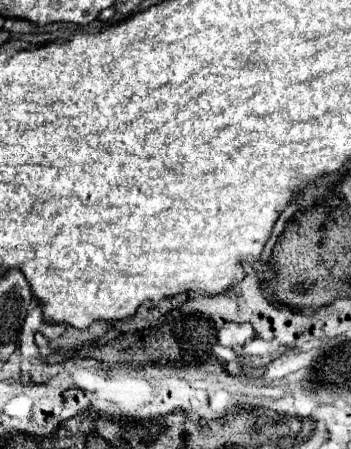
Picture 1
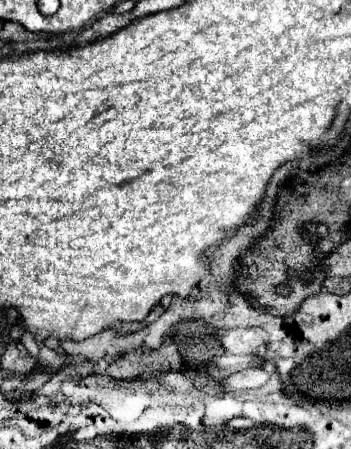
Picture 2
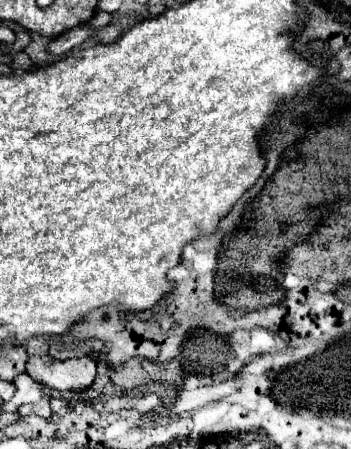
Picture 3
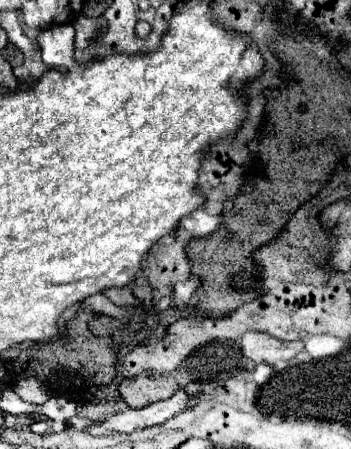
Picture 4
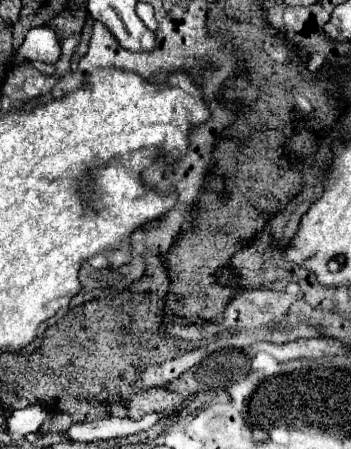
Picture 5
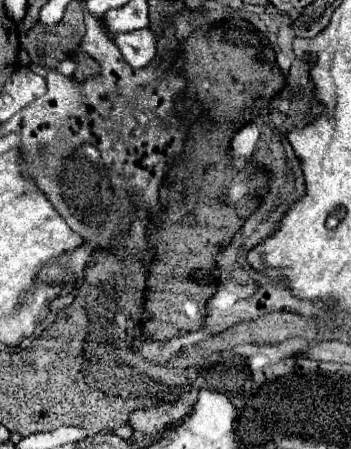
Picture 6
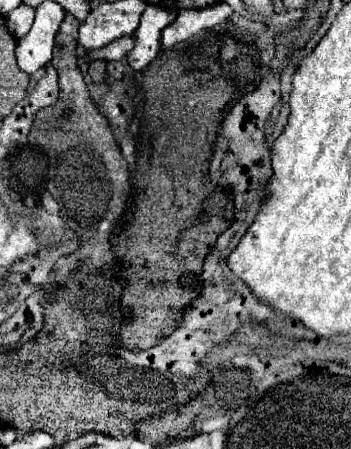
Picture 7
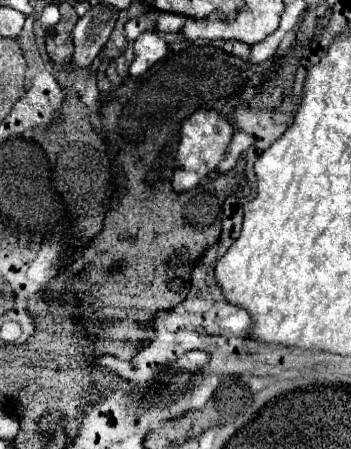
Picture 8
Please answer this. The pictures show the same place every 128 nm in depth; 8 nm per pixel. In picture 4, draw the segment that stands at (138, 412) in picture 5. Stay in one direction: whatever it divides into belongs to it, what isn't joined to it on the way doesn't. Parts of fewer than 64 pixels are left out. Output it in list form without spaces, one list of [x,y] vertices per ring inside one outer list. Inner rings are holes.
[[[180,366],[170,376],[156,378],[156,376],[142,374],[138,378],[124,380],[118,390],[130,408],[144,408],[148,404],[154,404],[154,402],[174,396],[188,382],[190,382],[190,374],[184,366]]]

